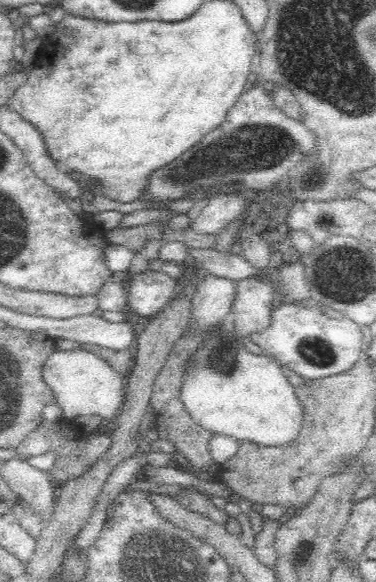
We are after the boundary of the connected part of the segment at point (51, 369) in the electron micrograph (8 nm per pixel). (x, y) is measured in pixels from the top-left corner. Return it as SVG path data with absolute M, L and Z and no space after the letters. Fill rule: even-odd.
M54 350L44 362L42 362L42 380L56 396L56 402L64 408L64 418L78 418L78 416L102 416L108 426L116 420L120 414L120 408L126 400L124 386L118 372L110 368L108 362L104 362L100 356L88 352L88 350Z

